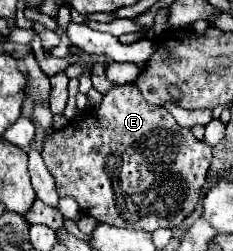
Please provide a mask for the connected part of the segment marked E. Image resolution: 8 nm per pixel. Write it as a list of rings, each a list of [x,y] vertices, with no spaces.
[[[130,83],[106,91],[98,107],[80,111],[66,127],[46,139],[42,157],[56,181],[58,195],[76,199],[84,215],[108,225],[136,227],[152,233],[160,227],[178,227],[196,209],[212,161],[212,147],[196,139],[188,127],[178,125],[164,107],[146,103],[140,91]]]

